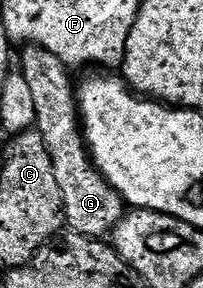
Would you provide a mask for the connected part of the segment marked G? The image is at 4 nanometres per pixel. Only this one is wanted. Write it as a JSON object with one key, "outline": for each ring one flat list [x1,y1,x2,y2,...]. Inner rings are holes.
{"outline":[[23,44,20,71,28,79,32,100,36,102,36,131,41,134,52,159,52,171,56,171,56,183,60,183,60,195,66,208,64,217,75,230,87,237,101,238,109,234,128,212,123,195,109,184,91,158,87,140,80,124,79,94,76,81,70,78,71,70,48,47]]}

